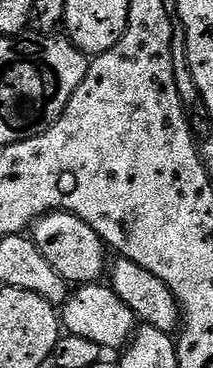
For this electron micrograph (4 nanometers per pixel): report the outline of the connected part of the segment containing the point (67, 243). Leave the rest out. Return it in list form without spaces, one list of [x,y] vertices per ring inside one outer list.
[[[49,212],[35,220],[32,225],[32,239],[40,254],[44,254],[45,260],[52,265],[52,270],[56,270],[56,274],[60,274],[60,278],[64,278],[71,286],[96,284],[107,275],[106,244],[100,234],[96,234],[92,226],[88,226],[88,222],[76,218],[71,212]]]

